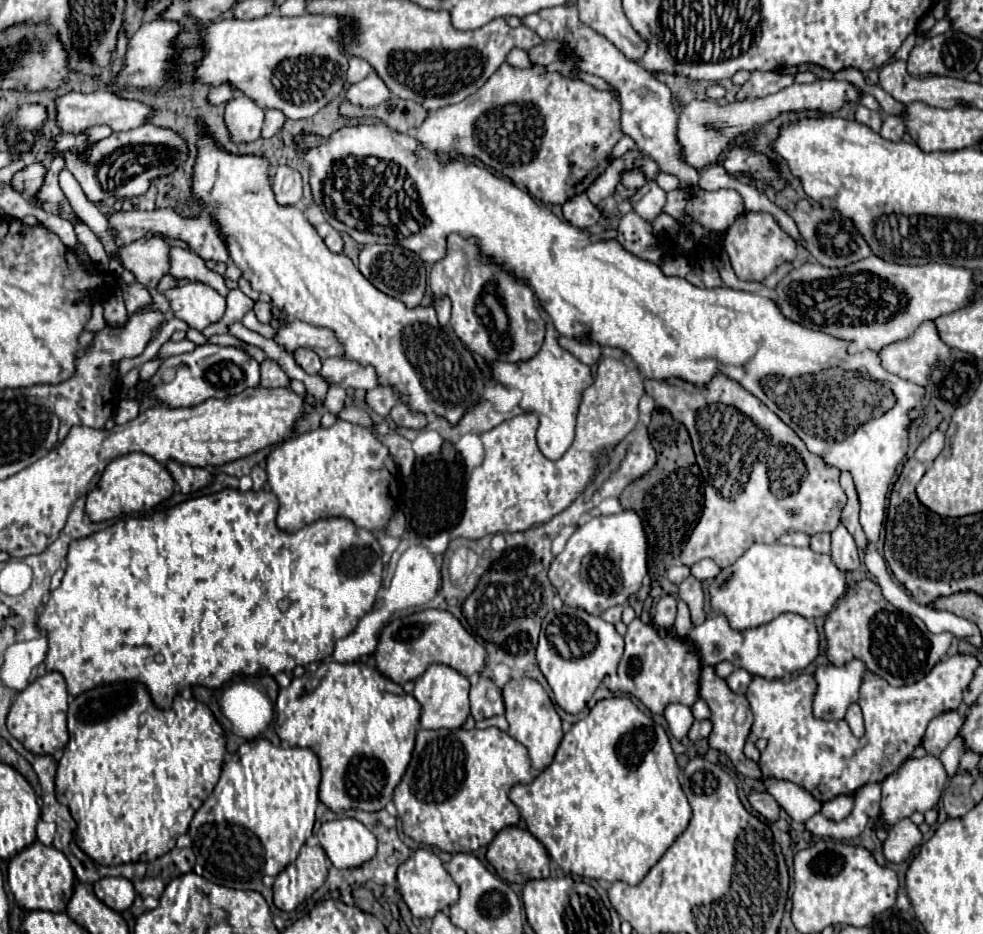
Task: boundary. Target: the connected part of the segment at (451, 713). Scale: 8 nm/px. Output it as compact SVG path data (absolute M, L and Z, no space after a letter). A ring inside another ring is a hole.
M432 664L420 678L416 678L414 686L414 698L422 706L420 726L426 730L438 730L438 728L460 728L470 714L470 702L468 702L468 690L470 682L466 676L456 672L450 666L444 664Z

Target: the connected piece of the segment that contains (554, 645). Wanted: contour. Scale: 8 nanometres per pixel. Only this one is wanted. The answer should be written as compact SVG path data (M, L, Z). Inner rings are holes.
M562 606L558 612L552 610L544 618L536 658L544 678L554 692L556 704L570 714L578 714L580 710L584 710L604 676L618 668L622 652L624 638L616 632L612 624L580 608Z

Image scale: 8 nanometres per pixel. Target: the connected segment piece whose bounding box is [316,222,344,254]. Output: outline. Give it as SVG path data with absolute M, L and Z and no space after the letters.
M322 222L320 226L316 226L316 230L318 230L320 238L324 240L324 244L328 246L328 250L330 250L330 252L336 252L336 254L340 254L340 252L342 252L344 242L342 242L340 234L338 234L338 232L328 224L328 222Z

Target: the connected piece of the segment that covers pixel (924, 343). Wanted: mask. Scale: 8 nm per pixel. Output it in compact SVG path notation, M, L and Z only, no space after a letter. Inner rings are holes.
M924 322L908 340L888 344L888 348L880 348L876 354L888 372L918 386L926 386L932 366L940 362L942 354L950 354L950 348L940 340L936 326Z

